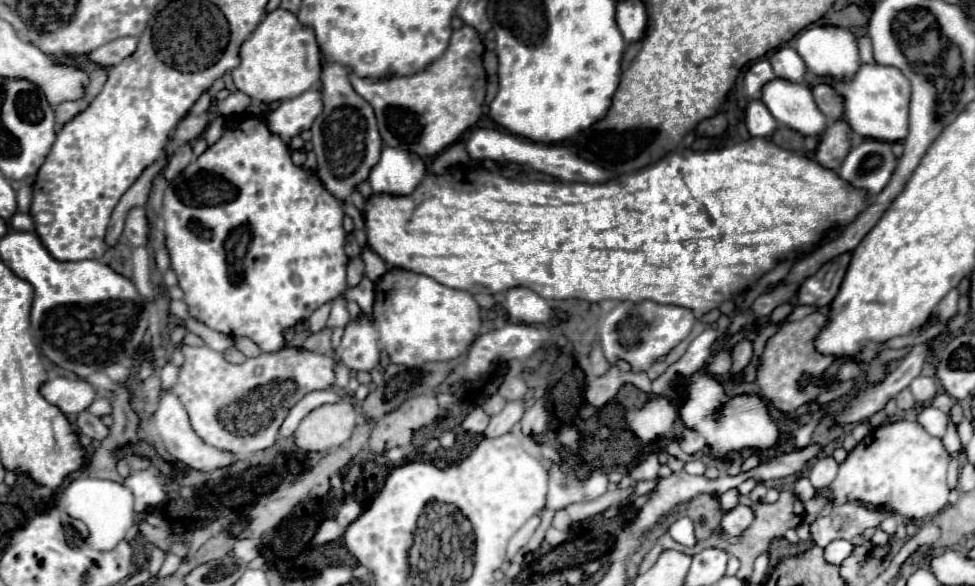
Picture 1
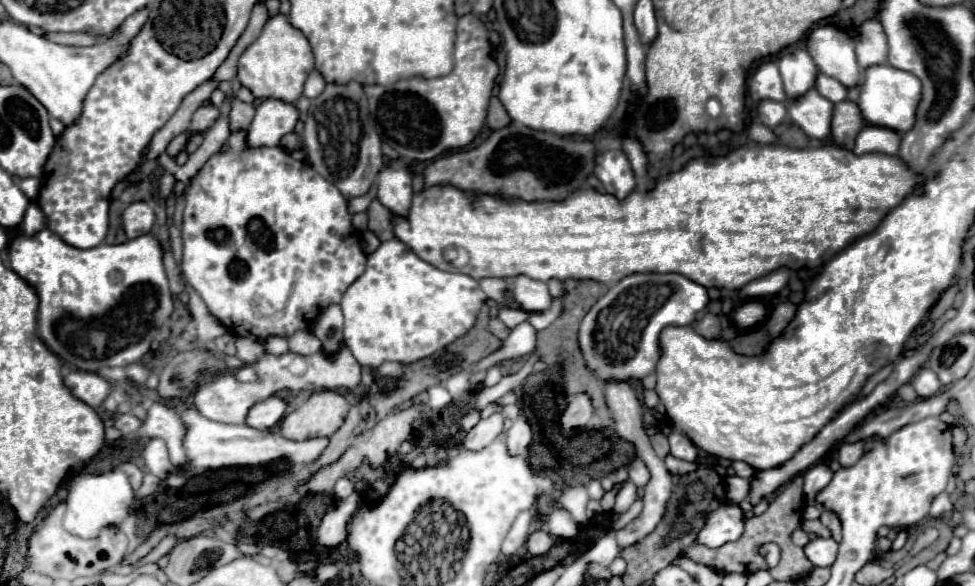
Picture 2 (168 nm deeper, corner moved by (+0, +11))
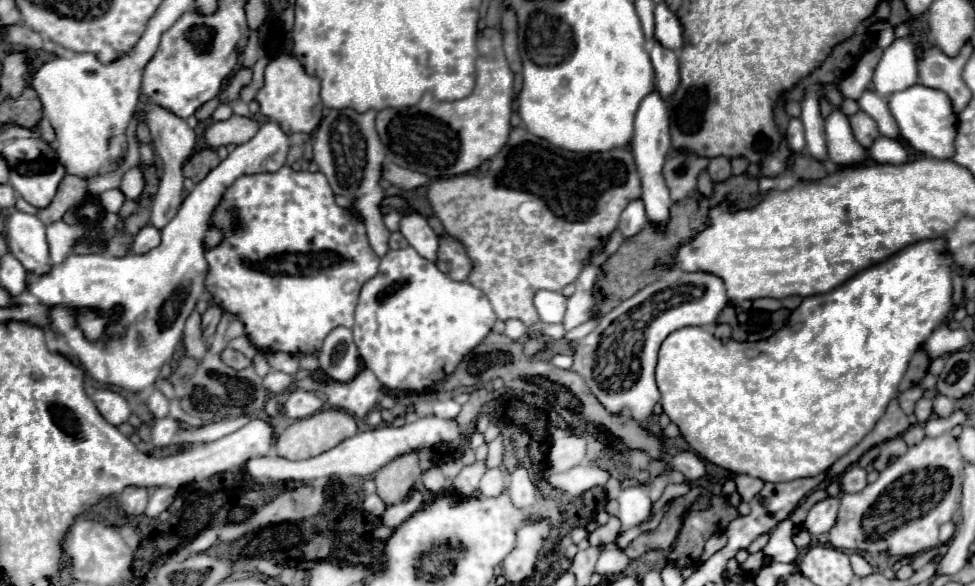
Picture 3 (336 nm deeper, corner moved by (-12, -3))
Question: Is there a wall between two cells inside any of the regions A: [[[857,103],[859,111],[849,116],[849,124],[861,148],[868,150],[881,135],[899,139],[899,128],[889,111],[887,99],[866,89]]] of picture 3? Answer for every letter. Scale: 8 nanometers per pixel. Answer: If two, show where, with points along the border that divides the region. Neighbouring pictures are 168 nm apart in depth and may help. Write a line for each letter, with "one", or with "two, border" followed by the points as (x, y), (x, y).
A: two, border (859, 110), (862, 109), (874, 120), (881, 134)

